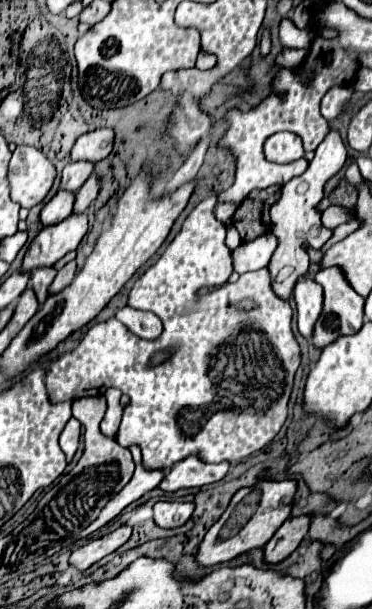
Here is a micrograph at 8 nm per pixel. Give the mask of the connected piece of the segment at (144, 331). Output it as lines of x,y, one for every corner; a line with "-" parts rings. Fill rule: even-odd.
123,307
115,315
129,331
143,339
155,339
161,335
161,321
153,313
147,311
137,311
131,307

